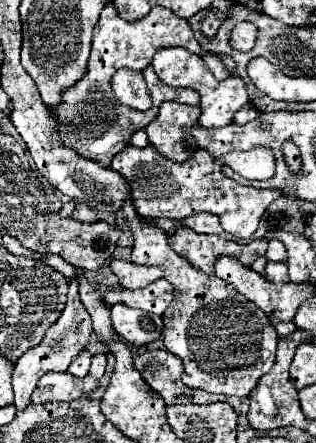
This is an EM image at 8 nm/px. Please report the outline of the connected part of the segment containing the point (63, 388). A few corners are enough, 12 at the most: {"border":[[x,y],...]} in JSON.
{"border":[[94,354],[86,378],[48,372],[40,378],[34,404],[70,402],[94,392],[106,356]]}

